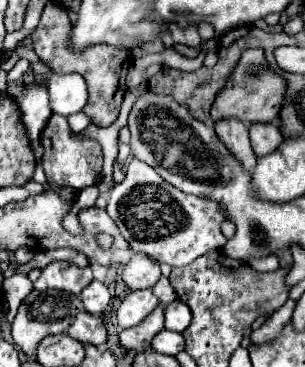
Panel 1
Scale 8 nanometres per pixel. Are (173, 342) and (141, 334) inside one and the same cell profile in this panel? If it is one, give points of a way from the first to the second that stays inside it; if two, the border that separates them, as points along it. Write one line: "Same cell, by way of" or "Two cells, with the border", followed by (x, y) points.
Two cells, with the border (151, 348), (151, 344), (154, 340), (154, 337), (157, 337), (165, 328)

